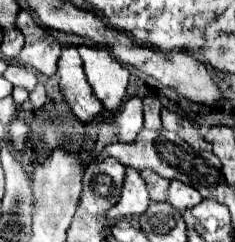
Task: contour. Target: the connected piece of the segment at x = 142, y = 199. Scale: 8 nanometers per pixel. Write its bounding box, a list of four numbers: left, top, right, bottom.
[108,167,150,219]

